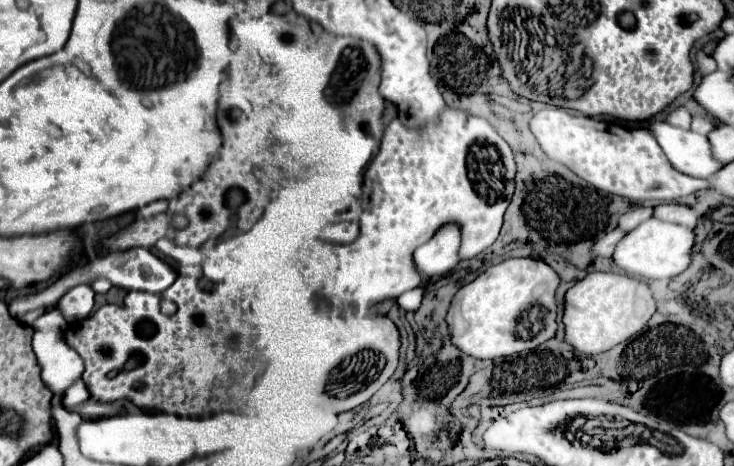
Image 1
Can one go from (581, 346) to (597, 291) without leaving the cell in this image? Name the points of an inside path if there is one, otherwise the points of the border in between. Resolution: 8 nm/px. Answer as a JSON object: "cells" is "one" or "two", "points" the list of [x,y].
{"cells":"one","points":[[587,318]]}

